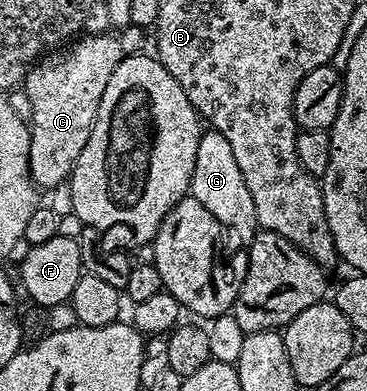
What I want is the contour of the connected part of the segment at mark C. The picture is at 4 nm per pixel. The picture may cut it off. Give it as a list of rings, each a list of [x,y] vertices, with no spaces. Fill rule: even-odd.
[[[133,24],[119,31],[84,35],[59,51],[49,52],[29,69],[22,90],[32,108],[30,171],[41,190],[51,191],[71,178],[78,155],[82,155],[86,139],[90,139],[98,103],[102,91],[106,91],[106,83],[110,83],[110,75],[114,75],[114,67],[118,67],[124,57],[141,52],[144,37],[145,30]]]

